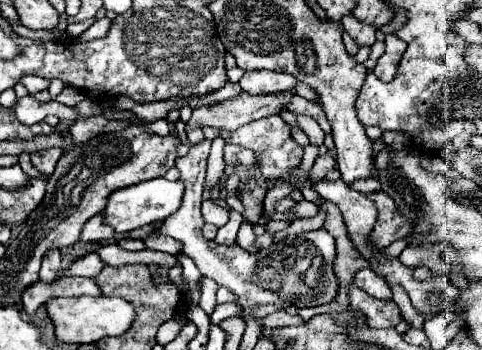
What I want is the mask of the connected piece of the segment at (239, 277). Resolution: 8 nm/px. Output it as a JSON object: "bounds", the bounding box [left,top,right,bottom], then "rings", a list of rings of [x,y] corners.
{"bounds":[159,139,339,317],"rings":[[[205,139],[199,145],[193,145],[187,157],[179,157],[177,169],[181,171],[181,179],[185,185],[181,207],[165,219],[163,227],[159,229],[163,235],[169,235],[183,243],[183,253],[193,259],[197,269],[203,277],[213,279],[217,285],[227,287],[235,293],[235,303],[243,309],[249,309],[255,317],[265,317],[269,313],[287,309],[287,307],[319,307],[325,303],[335,301],[339,283],[333,273],[335,261],[335,239],[325,231],[309,231],[301,235],[289,235],[287,241],[275,243],[261,253],[247,253],[237,243],[231,249],[223,249],[215,241],[203,237],[203,217],[201,217],[201,193],[205,183],[205,169],[207,169],[207,155],[209,155],[211,141]]]}

